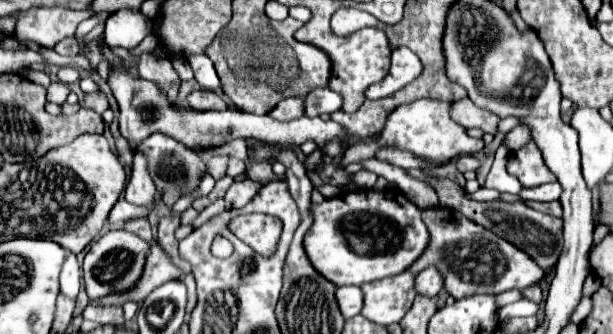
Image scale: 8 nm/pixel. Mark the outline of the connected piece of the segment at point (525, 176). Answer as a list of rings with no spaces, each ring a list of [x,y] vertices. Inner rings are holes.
[[[528,142],[520,150],[508,154],[506,170],[508,170],[508,174],[512,174],[520,180],[522,188],[533,188],[538,184],[557,181],[554,174],[548,172],[548,167],[544,166],[542,152],[532,142]]]

